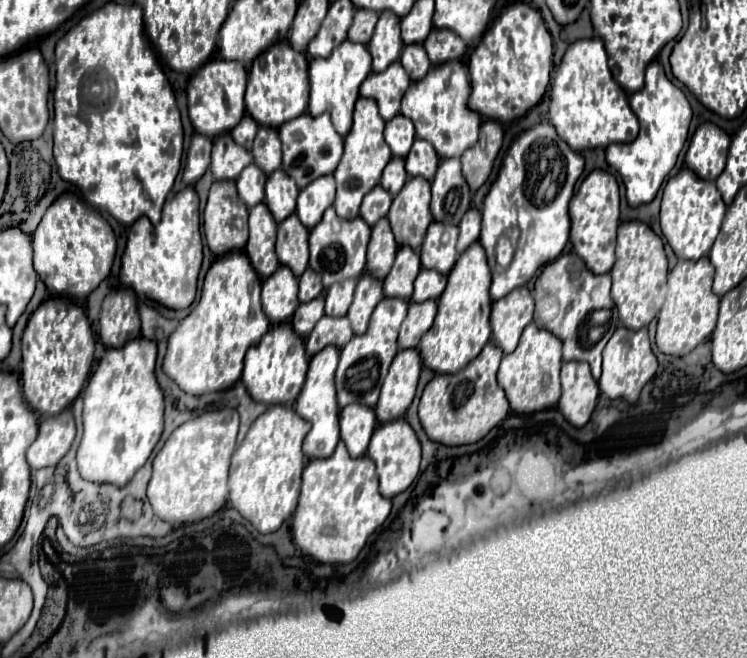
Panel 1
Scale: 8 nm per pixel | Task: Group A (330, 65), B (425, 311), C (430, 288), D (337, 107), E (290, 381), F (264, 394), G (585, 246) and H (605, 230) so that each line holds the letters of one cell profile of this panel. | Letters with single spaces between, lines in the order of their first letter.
A D
B
C
E F
G H

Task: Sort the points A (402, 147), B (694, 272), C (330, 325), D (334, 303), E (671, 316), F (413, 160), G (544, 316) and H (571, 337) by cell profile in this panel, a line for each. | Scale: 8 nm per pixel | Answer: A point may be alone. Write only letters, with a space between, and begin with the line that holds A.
A
B E
C
D
F
G H

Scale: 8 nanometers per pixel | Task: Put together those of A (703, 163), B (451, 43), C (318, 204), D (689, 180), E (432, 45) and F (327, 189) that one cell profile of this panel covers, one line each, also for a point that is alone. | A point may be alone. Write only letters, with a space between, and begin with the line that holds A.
A
B E
C F
D

